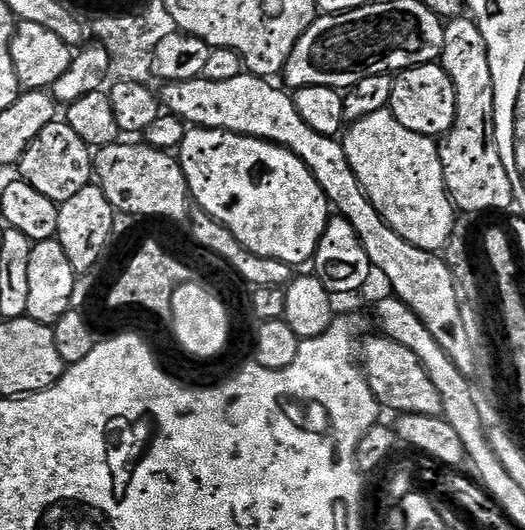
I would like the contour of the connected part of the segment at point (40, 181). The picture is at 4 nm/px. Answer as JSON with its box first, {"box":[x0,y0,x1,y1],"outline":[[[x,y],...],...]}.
{"box":[16,119,94,202],"outline":[[[55,119],[28,143],[28,151],[24,151],[21,161],[16,166],[17,176],[27,181],[40,195],[48,195],[48,199],[56,202],[72,199],[79,191],[84,191],[94,177],[94,159],[89,145],[68,127],[64,119]]]}

